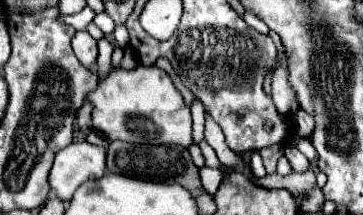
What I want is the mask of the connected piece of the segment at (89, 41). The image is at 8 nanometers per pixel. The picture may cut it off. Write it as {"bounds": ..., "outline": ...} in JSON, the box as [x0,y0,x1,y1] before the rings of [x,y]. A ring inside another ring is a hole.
{"bounds":[73,32,97,68],"outline":[[[77,32],[73,36],[73,52],[85,68],[91,68],[97,60],[97,42],[89,36],[89,32]]]}

